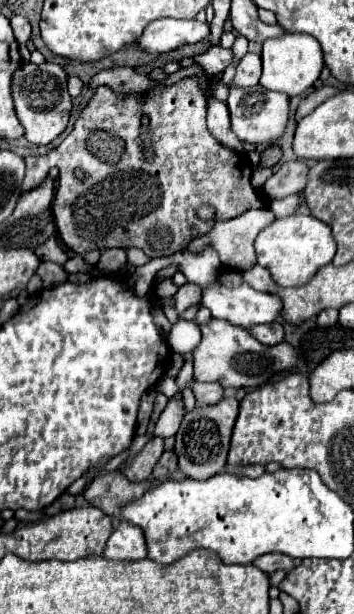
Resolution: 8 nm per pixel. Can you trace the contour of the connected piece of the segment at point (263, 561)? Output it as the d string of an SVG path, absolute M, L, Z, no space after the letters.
M263 554L257 560L253 560L253 566L263 570L265 574L273 574L275 570L293 570L293 558L287 554Z

